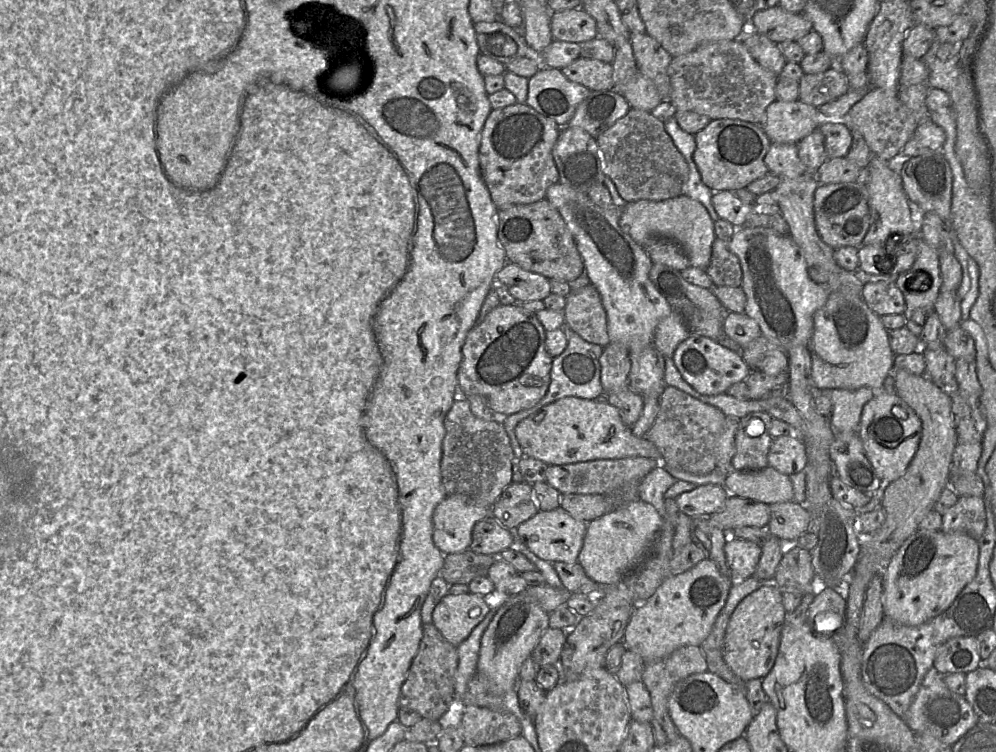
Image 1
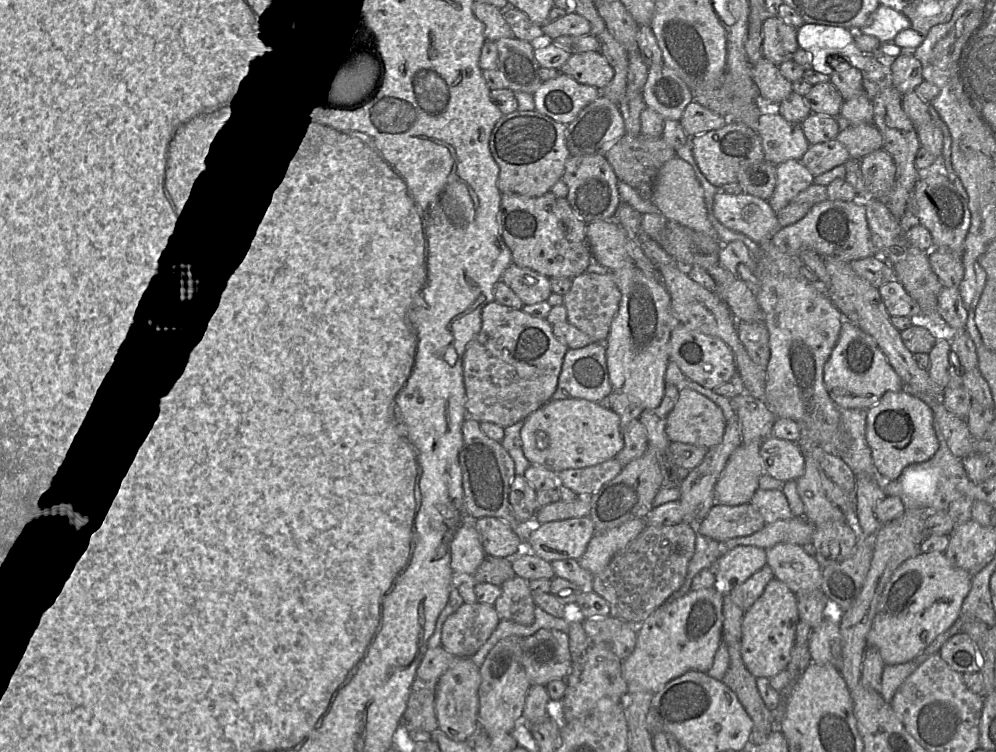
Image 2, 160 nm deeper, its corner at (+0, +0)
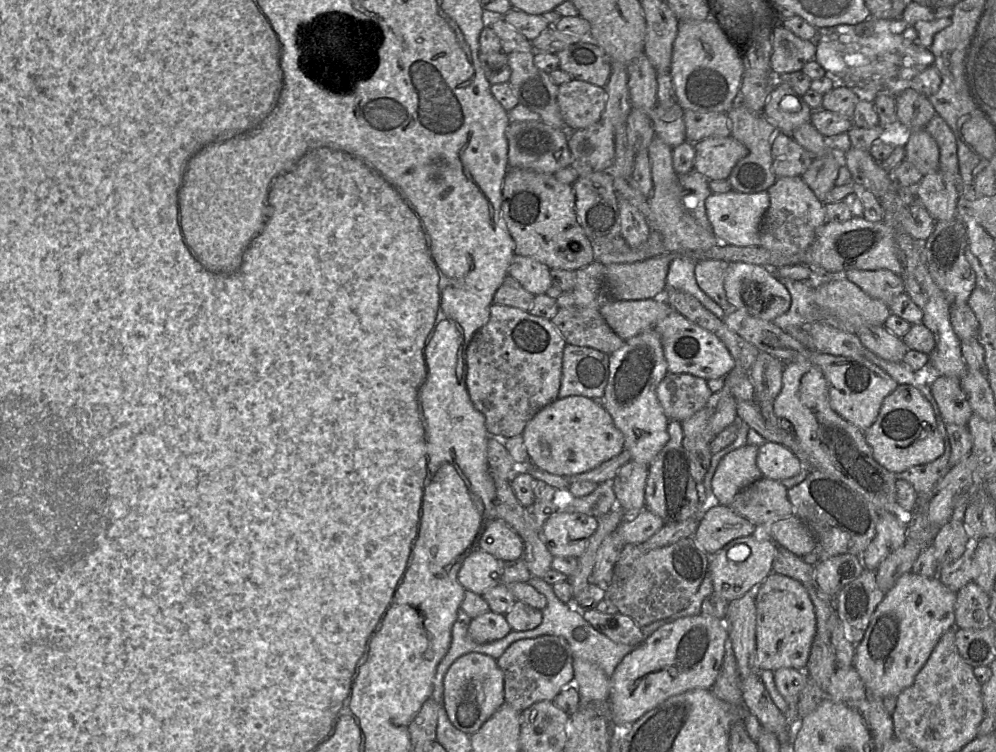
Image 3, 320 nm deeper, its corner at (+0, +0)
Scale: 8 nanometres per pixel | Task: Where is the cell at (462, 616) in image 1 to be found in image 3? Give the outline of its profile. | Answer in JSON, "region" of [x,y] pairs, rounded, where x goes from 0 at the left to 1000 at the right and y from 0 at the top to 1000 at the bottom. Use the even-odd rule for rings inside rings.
{"region":[[[493,811],[473,823],[470,834],[471,847],[478,855],[491,855],[502,851],[513,840],[507,819]]]}

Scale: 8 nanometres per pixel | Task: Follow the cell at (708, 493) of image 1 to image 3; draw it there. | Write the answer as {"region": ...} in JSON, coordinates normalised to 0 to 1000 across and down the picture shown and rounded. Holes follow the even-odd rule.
{"region":[[[646,677],[636,685],[629,685],[619,706],[628,723],[644,723],[666,701],[665,690]]]}

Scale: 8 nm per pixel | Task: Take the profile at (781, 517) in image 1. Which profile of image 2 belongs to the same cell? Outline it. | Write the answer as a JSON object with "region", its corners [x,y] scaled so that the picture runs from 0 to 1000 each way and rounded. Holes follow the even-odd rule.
{"region":[[[761,649],[752,669],[762,680],[769,697],[797,688],[788,658],[782,650]]]}

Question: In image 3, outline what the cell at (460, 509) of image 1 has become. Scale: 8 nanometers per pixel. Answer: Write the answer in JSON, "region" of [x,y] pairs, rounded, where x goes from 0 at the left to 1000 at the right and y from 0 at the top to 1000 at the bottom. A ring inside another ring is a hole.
{"region":[[[481,729],[465,746],[460,759],[460,773],[467,785],[485,791],[504,775],[504,750],[493,737]]]}

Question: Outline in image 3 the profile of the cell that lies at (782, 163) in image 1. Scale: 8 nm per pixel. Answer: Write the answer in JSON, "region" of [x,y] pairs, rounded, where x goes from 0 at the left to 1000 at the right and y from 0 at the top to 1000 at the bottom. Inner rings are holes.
{"region":[[[803,234],[780,235],[770,255],[773,274],[764,293],[762,327],[789,339],[809,332],[816,323],[821,303],[829,295],[828,271]]]}

